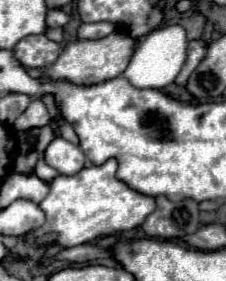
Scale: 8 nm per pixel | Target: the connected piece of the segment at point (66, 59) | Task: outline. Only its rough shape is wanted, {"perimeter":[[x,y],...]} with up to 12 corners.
{"perimeter":[[134,39],[74,41],[44,67],[52,81],[96,85],[124,73]]}

